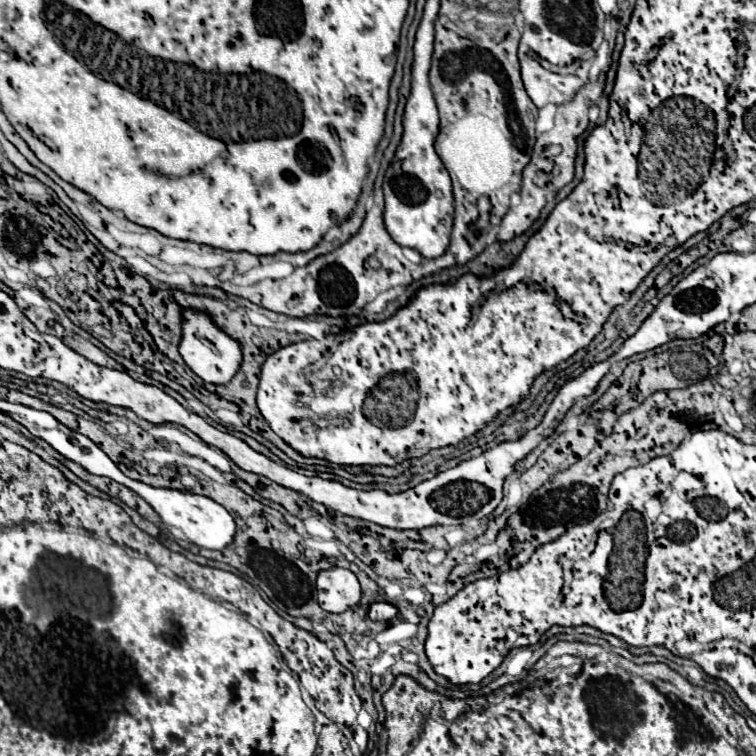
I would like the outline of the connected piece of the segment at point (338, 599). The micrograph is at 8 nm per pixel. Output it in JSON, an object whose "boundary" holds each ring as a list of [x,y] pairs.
{"boundary":[[[333,567],[319,573],[317,593],[321,609],[338,614],[359,603],[361,588],[353,572],[343,567]]]}

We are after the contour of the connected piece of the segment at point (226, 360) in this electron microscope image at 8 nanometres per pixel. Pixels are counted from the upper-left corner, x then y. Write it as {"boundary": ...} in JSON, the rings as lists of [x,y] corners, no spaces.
{"boundary":[[[185,311],[183,339],[179,345],[179,353],[195,375],[199,375],[205,383],[213,383],[213,385],[227,385],[231,377],[237,373],[237,367],[241,365],[239,343],[233,341],[223,331],[219,331],[205,313],[197,313],[197,311]]]}

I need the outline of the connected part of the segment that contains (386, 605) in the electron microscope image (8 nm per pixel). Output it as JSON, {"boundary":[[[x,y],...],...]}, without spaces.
{"boundary":[[[375,601],[369,607],[369,619],[373,619],[373,621],[389,623],[389,621],[397,619],[397,615],[399,615],[399,609],[389,601]]]}

